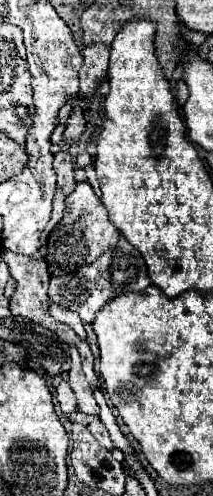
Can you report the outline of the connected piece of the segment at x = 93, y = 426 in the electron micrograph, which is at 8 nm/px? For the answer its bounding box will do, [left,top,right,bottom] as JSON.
[68,411,114,451]

